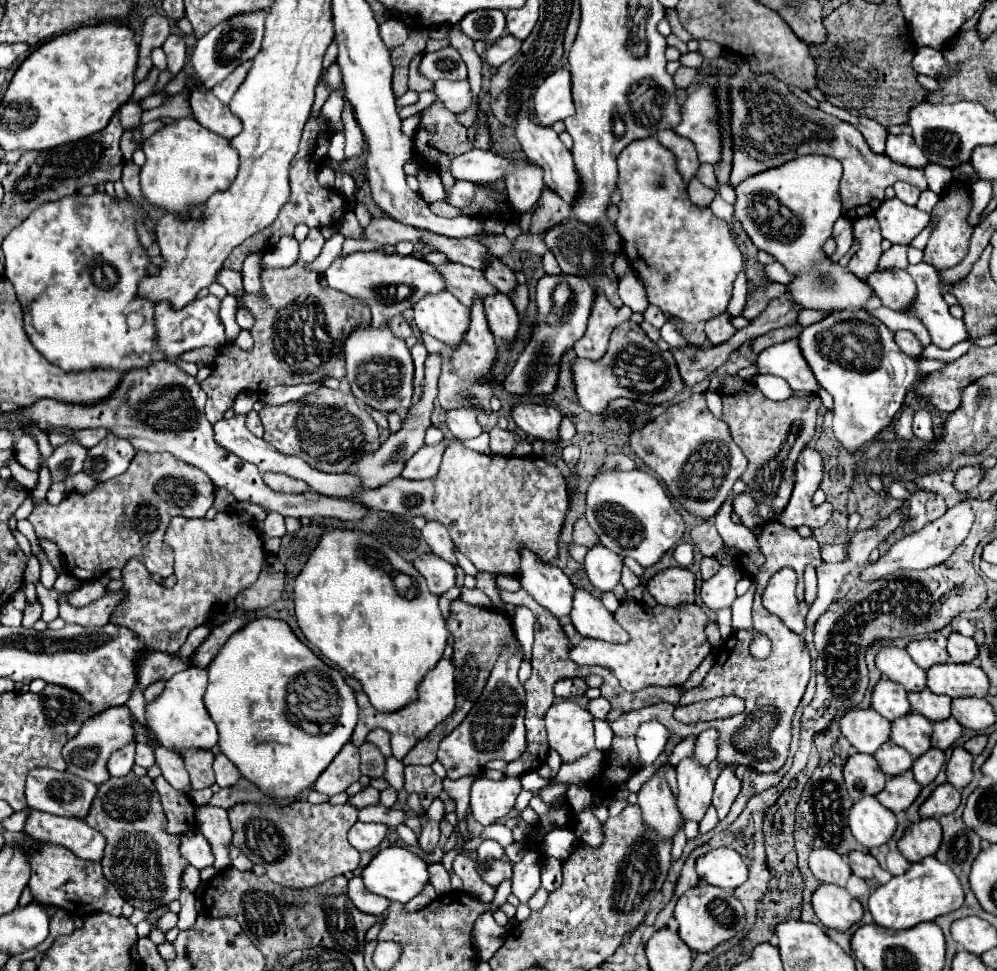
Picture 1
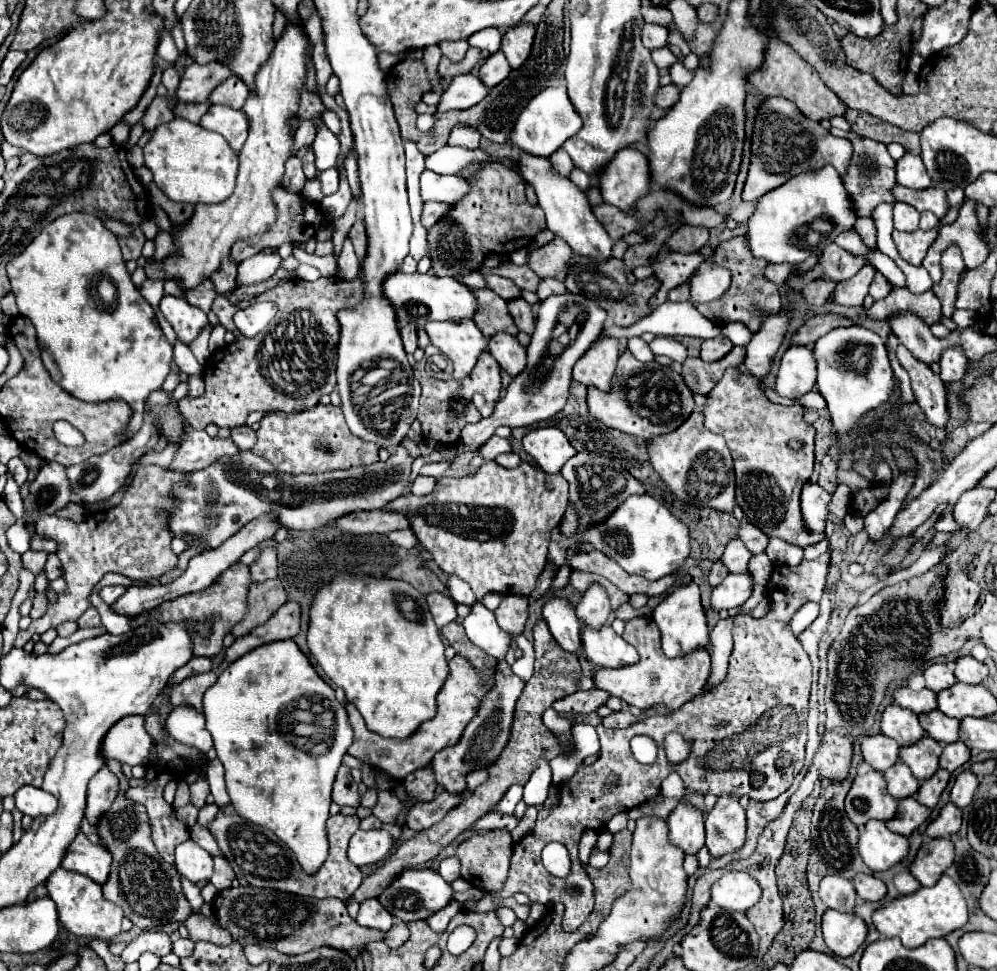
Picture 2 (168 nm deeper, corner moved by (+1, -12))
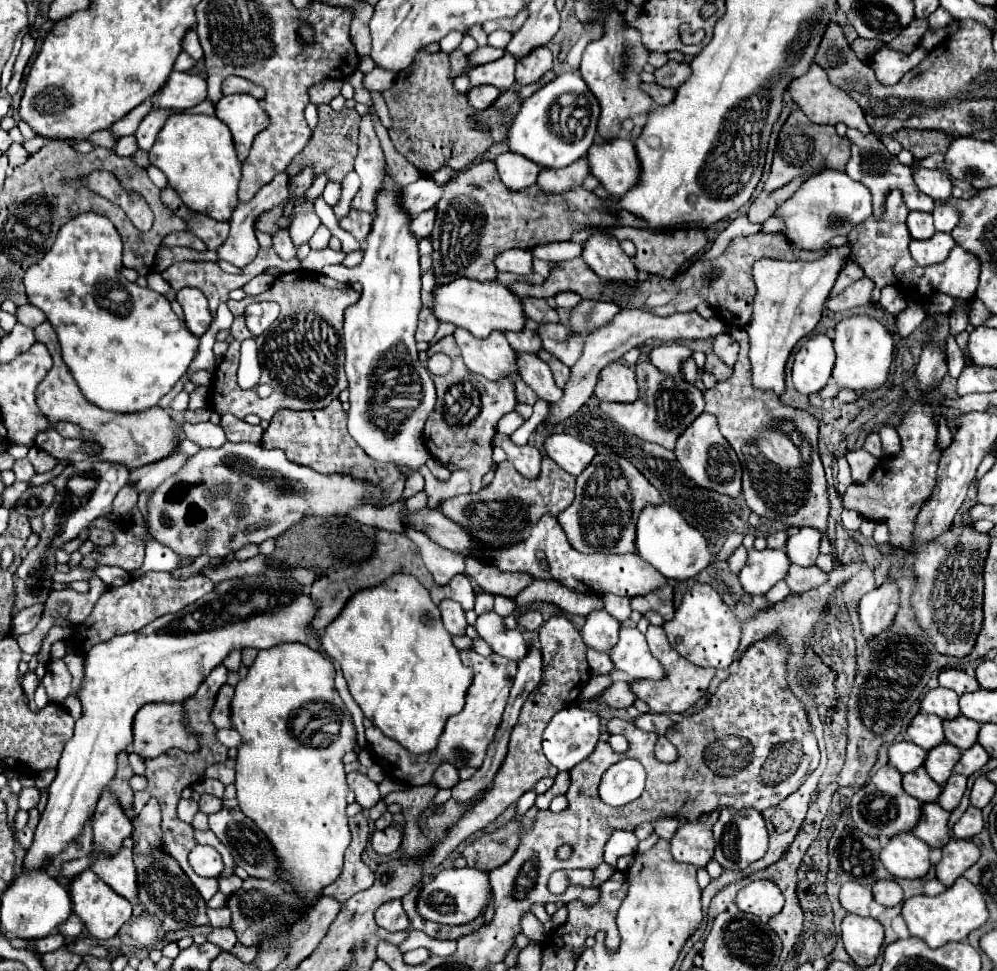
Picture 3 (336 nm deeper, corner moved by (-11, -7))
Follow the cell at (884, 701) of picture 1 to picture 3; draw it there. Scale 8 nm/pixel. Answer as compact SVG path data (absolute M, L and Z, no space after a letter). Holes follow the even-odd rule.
M918 713L908 729L906 729L906 735L912 743L920 745L922 749L932 749L936 747L938 743L944 741L944 731L942 731L942 719L936 717L936 715L928 715L928 713Z

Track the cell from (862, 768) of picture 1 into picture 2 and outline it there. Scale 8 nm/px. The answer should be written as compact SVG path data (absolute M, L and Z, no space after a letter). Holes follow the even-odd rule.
M876 770L856 776L846 796L846 816L860 830L868 820L886 822L894 818L896 806L898 806L898 800L888 794L884 774Z

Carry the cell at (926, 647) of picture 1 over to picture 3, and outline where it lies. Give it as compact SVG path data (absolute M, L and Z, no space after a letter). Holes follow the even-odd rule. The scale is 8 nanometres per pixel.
M942 669L942 671L938 673L938 683L940 683L942 687L948 687L948 689L960 693L960 695L966 693L966 691L976 691L976 689L978 689L976 677L968 675L968 673L962 671L962 669Z

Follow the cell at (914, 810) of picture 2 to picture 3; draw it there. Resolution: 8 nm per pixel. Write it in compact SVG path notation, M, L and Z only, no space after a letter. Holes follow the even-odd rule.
M924 803L918 825L912 829L916 837L926 841L930 847L942 847L948 837L948 817L950 813L938 803Z

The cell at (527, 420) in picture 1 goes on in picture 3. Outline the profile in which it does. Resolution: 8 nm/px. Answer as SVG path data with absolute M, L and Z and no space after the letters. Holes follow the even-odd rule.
M554 433L544 441L544 449L552 461L556 461L570 475L582 473L592 457L596 455L594 447L566 433Z

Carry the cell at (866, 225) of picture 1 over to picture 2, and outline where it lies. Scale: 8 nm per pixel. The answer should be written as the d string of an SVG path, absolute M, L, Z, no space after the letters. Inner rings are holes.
M864 266L854 278L838 282L834 290L834 302L840 306L862 306L874 274L874 266Z

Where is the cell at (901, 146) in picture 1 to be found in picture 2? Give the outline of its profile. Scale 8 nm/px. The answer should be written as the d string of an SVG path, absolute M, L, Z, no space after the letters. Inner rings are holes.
M906 152L898 162L896 162L896 178L900 186L914 188L914 190L924 190L932 184L926 166L922 164L922 158L916 154Z

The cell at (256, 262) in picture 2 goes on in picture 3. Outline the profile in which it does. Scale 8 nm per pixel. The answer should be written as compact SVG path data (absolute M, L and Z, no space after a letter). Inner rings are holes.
M286 227L282 231L278 231L278 235L274 235L272 241L274 241L274 251L278 253L280 259L290 261L296 255L296 247L292 245L292 241L288 237L288 229Z

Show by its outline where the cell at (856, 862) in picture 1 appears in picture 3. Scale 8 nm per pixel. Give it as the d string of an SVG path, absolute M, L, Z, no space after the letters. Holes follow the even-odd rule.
M880 879L872 885L872 895L874 899L884 905L884 907L894 907L898 903L902 903L902 887L896 883L896 881L886 881L886 879Z

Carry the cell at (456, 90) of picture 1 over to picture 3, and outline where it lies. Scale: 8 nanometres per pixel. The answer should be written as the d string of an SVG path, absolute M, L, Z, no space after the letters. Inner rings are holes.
M452 31L450 35L446 35L446 37L440 41L440 49L442 49L444 53L452 53L452 51L460 45L460 41L462 41L462 35L458 35L456 31Z

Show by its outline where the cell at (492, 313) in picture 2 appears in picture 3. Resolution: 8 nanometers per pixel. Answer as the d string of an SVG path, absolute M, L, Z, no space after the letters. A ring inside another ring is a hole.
M526 319L526 325L522 331L506 331L504 333L508 343L512 345L514 351L528 351L528 353L538 353L542 347L542 341L538 339L538 323L532 319Z

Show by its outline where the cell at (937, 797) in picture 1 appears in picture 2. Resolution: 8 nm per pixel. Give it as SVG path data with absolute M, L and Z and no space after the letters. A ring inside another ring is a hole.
M950 802L942 808L940 816L926 828L926 832L932 838L948 838L948 836L956 834L960 830L960 826L962 826L962 810Z

